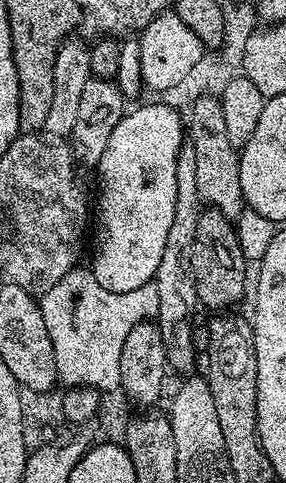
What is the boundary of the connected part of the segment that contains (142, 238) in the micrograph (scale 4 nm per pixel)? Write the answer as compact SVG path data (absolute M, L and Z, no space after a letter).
M144 104L141 108L125 111L123 118L114 126L114 134L110 134L110 142L106 142L106 151L98 165L100 172L100 201L94 204L94 232L96 228L96 253L92 256L90 271L98 282L98 286L108 284L108 288L133 288L146 286L156 279L156 271L162 262L162 250L166 250L166 234L170 234L170 226L174 224L174 202L178 198L178 164L180 147L186 142L186 124L168 104Z

